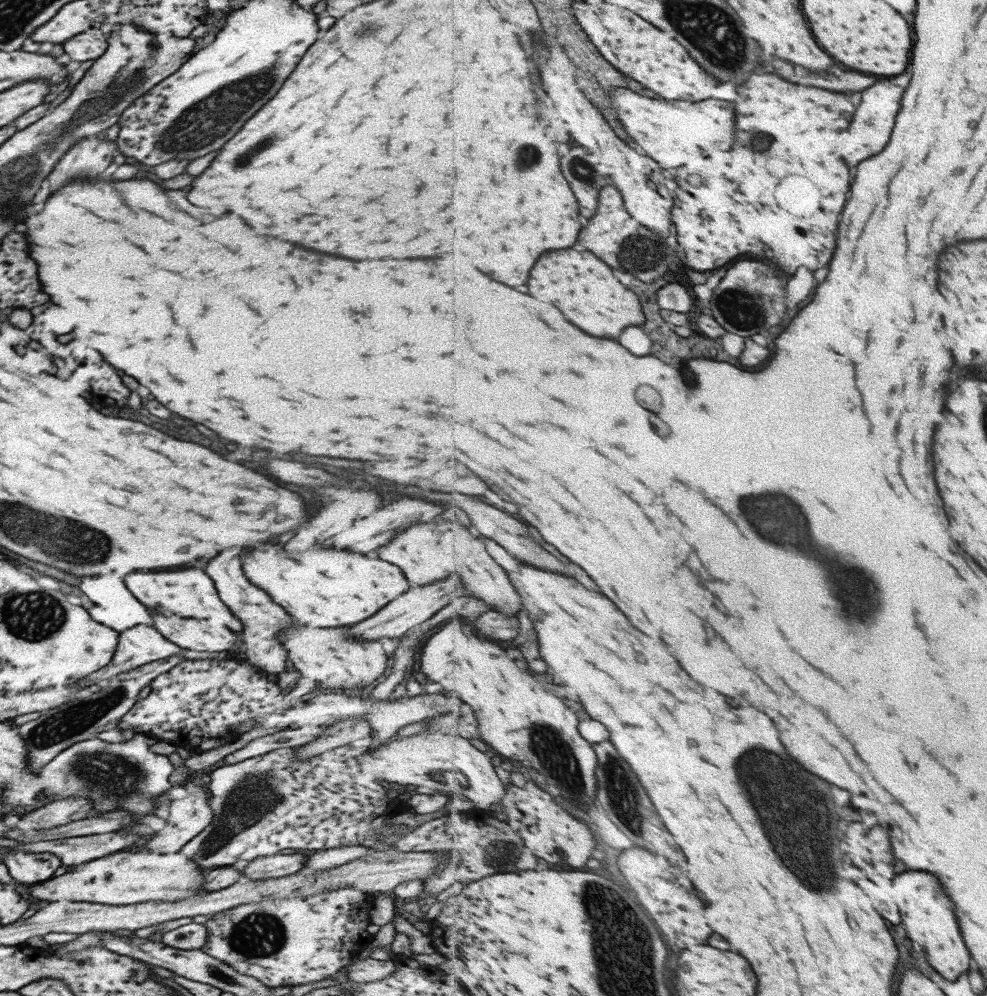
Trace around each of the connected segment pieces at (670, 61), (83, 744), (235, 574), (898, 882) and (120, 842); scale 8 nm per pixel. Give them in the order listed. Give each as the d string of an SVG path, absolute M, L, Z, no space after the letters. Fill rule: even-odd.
M577 2L575 14L581 26L585 26L585 32L589 38L593 38L593 44L621 70L623 74L639 80L647 88L655 90L667 100L703 100L716 99L735 102L739 98L738 87L734 82L721 84L711 74L707 74L691 56L689 52L671 36L667 36L663 30L655 28L651 22L643 20L635 12L611 6L611 4L589 4L589 2Z
M134 733L129 741L119 743L105 742L97 737L73 743L41 768L39 776L43 778L43 794L33 806L43 806L41 802L45 798L61 800L75 794L91 798L97 814L123 808L137 818L147 814L154 815L155 810L159 810L153 807L154 799L160 794L167 794L171 787L179 786L169 783L168 778L175 768L170 764L167 755L155 754L148 749L157 741L159 740L150 733Z
M215 556L215 558L211 558L205 564L205 574L213 580L221 602L229 608L231 614L235 614L235 618L239 614L239 620L243 624L242 650L245 654L245 660L250 665L255 665L271 675L283 672L285 659L288 658L286 651L288 648L280 643L282 636L275 636L281 630L285 630L281 626L289 624L289 618L283 612L283 608L273 604L263 590L257 590L253 584L247 582L247 578L243 576L243 572L239 568L239 558L237 556L231 556L231 558Z
M905 872L905 874L899 874L895 878L895 902L899 904L901 908L901 916L903 916L903 926L907 928L907 934L913 942L919 942L927 954L929 954L929 962L933 964L933 968L937 968L947 980L957 980L959 977L964 976L971 969L971 952L967 948L967 943L965 942L960 920L958 919L958 914L956 913L956 904L949 898L949 895L939 878L931 872Z
M111 832L111 834L61 838L61 840L51 840L51 842L33 842L33 844L23 844L21 848L29 852L51 852L60 860L61 865L71 866L121 851L135 844L139 838L141 838L139 834Z

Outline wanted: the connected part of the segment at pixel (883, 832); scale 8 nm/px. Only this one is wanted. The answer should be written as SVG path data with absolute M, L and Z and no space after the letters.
M875 826L869 836L867 836L867 846L871 852L871 862L875 864L877 872L885 878L895 878L897 870L895 870L895 854L893 854L893 844L891 844L891 834L887 828L883 826Z

